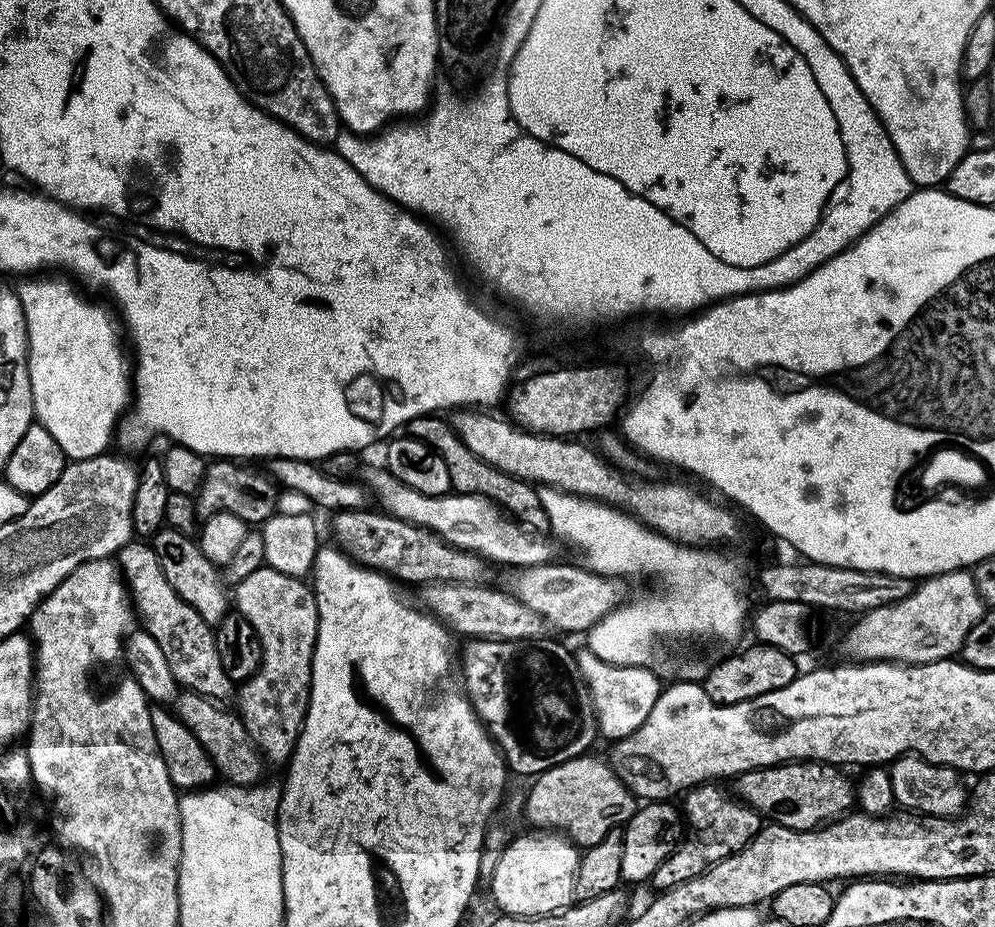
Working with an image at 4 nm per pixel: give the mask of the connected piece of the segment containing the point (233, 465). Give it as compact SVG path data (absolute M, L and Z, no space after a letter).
M216 458L205 467L200 488L195 494L197 517L207 518L219 512L229 512L242 518L249 526L260 526L277 515L278 484L272 476L243 468L243 463L228 458Z

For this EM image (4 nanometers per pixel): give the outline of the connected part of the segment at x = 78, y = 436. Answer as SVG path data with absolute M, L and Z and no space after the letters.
M40 278L25 279L28 281L18 288L24 321L28 327L32 411L35 419L50 432L69 461L94 458L109 451L108 443L113 443L118 421L130 404L130 360L124 357L124 348L120 345L122 328L111 307L103 308L80 296L81 289L75 283L36 279Z

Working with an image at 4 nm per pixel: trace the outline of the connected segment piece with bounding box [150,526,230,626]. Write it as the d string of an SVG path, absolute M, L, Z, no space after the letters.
M165 526L151 537L150 543L158 554L158 562L162 562L162 574L166 574L166 582L174 586L181 600L185 600L194 610L198 610L200 617L210 626L219 624L223 616L230 612L230 592L224 589L220 581L217 565L212 564L206 554L202 554L199 543L191 535L177 529Z

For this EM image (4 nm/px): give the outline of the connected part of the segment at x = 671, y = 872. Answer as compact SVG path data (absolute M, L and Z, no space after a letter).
M705 782L683 797L685 800L682 803L682 812L686 817L686 835L658 866L658 870L654 870L650 884L657 888L657 893L670 892L677 884L703 876L718 862L738 854L738 850L745 848L764 827L765 817L755 812L743 800L731 795L728 797L718 785L716 782Z

